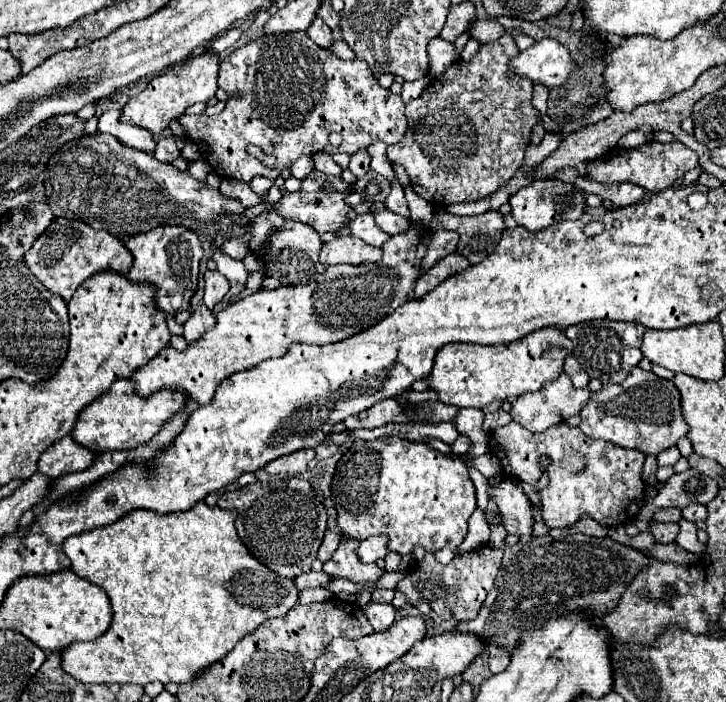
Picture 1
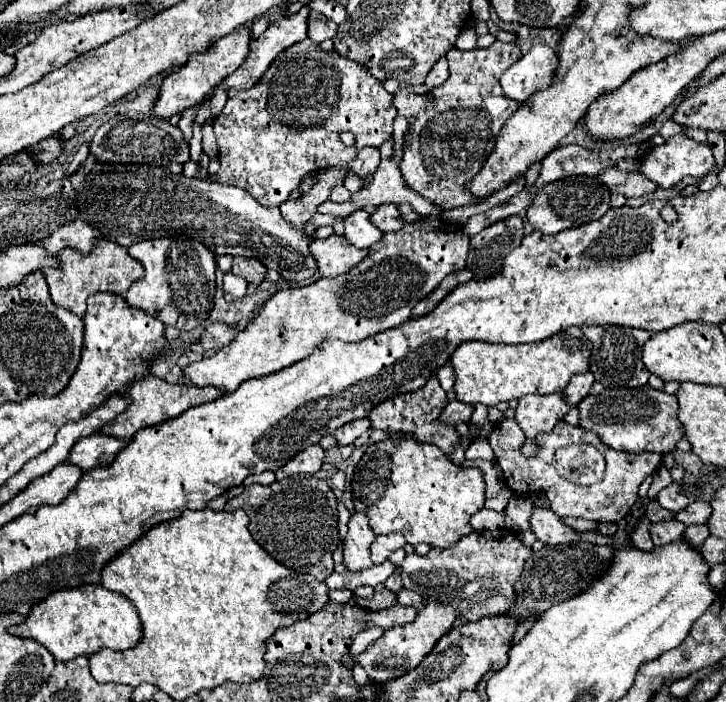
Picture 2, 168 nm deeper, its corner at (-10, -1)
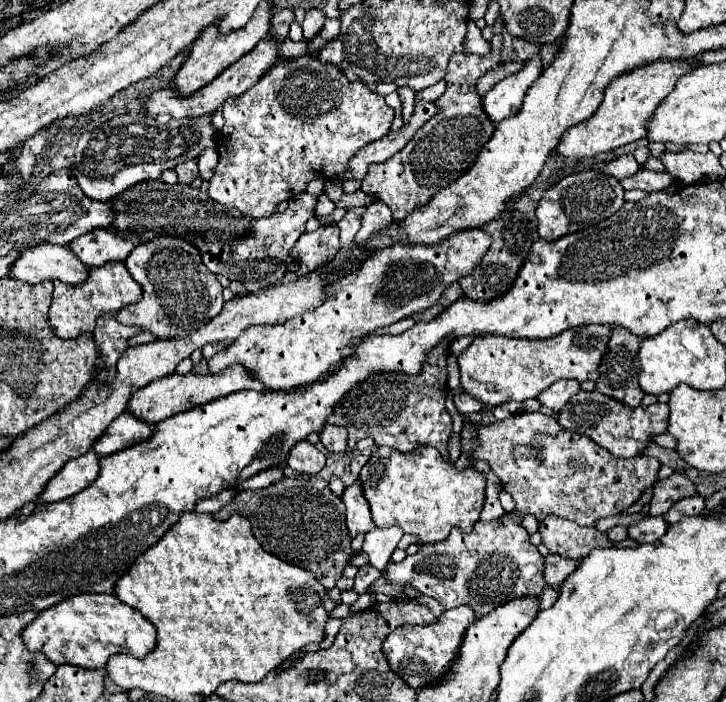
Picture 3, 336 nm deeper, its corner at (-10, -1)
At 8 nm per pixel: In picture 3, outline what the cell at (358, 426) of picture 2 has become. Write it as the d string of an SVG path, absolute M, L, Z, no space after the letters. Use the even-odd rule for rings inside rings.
M326 425L320 433L320 441L330 453L344 453L346 443L348 443L348 431L346 431L346 427Z

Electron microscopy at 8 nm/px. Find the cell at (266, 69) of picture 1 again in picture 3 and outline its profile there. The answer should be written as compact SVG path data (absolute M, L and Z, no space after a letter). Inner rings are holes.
M304 55L304 57L290 57L290 59L280 59L250 91L246 91L246 95L240 95L240 97L234 97L234 99L228 99L224 105L222 105L222 113L224 113L224 127L218 131L218 155L220 155L220 161L214 169L214 177L210 179L210 187L208 187L208 195L210 199L214 199L216 203L222 203L226 207L236 207L238 211L242 211L244 215L250 215L254 219L260 219L260 217L270 217L276 209L278 203L282 201L288 201L292 199L294 195L302 193L306 189L306 185L314 179L322 179L322 181L328 181L328 179L334 179L338 177L338 173L342 173L346 169L346 163L354 157L354 153L358 149L362 149L364 145L384 137L390 133L390 125L394 121L394 111L386 105L384 97L378 95L376 91L370 91L364 83L360 81L348 81L346 75L334 65L334 63L322 63L316 55Z

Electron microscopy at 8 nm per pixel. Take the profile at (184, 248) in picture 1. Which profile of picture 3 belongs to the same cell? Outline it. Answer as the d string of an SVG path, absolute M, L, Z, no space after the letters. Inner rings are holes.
M164 235L136 245L126 259L126 269L142 285L142 299L118 311L116 319L122 325L140 325L158 339L180 339L192 335L222 311L220 281L202 263L198 247L184 237Z

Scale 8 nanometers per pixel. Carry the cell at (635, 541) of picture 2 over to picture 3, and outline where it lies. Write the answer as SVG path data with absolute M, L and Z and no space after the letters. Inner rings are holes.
M556 515L544 517L538 531L550 553L568 555L572 559L586 557L596 547L612 547L608 535L596 527L582 527Z

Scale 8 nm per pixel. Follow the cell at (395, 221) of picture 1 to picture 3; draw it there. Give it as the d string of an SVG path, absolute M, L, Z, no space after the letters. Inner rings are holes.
M376 201L370 207L366 207L366 213L362 215L362 227L356 235L356 243L364 243L372 235L376 235L382 229L388 229L394 223L392 211L386 207L386 203Z

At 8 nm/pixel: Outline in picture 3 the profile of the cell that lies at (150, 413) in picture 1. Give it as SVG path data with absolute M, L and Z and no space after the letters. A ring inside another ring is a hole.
M228 367L226 371L220 371L220 375L194 375L194 373L178 375L178 373L174 373L174 375L156 379L154 383L142 387L142 391L136 391L136 393L132 395L132 399L128 401L126 413L138 415L138 419L142 419L144 423L156 425L156 423L160 423L162 419L166 419L166 417L170 417L170 415L188 411L188 409L192 409L192 407L196 407L196 405L210 403L210 401L214 401L214 399L226 397L226 395L236 393L236 391L242 391L242 389L266 391L266 389L262 387L262 383L258 383L248 371L242 371L240 367Z

